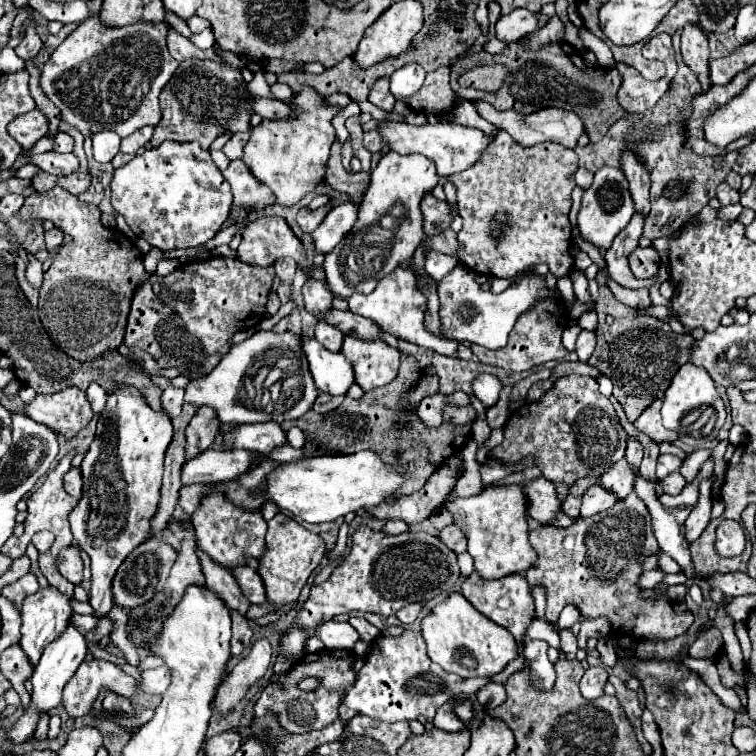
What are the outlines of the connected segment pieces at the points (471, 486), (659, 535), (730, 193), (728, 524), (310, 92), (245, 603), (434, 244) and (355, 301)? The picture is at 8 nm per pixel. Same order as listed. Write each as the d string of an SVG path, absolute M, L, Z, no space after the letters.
M469 440L467 446L461 448L461 456L463 456L463 464L465 464L465 474L457 480L455 488L451 490L453 496L467 498L467 496L473 496L473 494L479 494L481 490L485 490L487 485L481 482L481 476L479 476L481 464L477 462L475 452L477 452L475 440Z
M637 476L633 490L649 508L649 514L653 520L653 532L655 532L655 538L659 542L659 548L663 552L667 552L681 566L681 572L689 580L709 580L711 576L699 576L693 570L689 546L687 546L685 536L683 536L683 522L689 516L689 508L665 508L655 496L657 494L655 486L657 486L655 482L643 480L641 476Z
M723 182L723 184L719 184L719 188L717 188L717 200L725 206L725 204L735 204L737 200L739 200L739 192L737 190L733 190L727 182Z
M723 520L717 528L715 548L717 548L719 556L725 556L725 558L741 554L745 548L743 528L735 520Z
M303 88L303 92L299 92L293 100L295 104L291 106L295 110L293 120L263 120L259 126L251 128L251 138L245 146L243 162L249 166L259 182L267 184L273 190L277 204L297 204L323 180L325 164L329 160L329 148L335 140L331 118L339 112L339 108L325 106L323 100L325 98L319 96L313 88Z
M197 548L197 556L199 556L199 562L201 562L201 570L203 570L207 588L211 588L215 594L219 594L221 600L223 600L231 610L237 610L237 612L245 614L247 608L249 608L249 600L241 594L239 586L235 584L235 578L227 572L227 568L215 564L215 562L213 562L203 550L199 550L199 548Z
M447 230L439 236L433 236L433 238L425 238L425 244L433 250L442 252L443 254L451 255L456 257L458 260L457 250L457 234L453 230Z
M395 268L395 272L389 272L389 276L385 276L383 280L379 280L377 288L371 294L359 294L355 292L349 300L349 310L365 316L369 320L373 320L383 332L393 334L399 340L429 348L437 354L445 354L445 356L453 356L457 350L455 342L449 340L439 340L437 336L433 336L431 332L427 332L425 328L425 308L427 308L427 296L423 296L423 292L419 292L419 286L415 284L415 272L411 268Z

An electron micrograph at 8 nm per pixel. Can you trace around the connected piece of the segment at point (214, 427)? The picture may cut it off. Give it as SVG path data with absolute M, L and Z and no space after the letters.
M201 406L197 416L193 416L193 420L189 422L187 426L187 446L185 446L185 452L187 452L187 460L199 456L199 452L205 452L207 448L211 448L211 444L215 442L215 436L219 432L219 418L215 414L213 408L207 408L207 406Z

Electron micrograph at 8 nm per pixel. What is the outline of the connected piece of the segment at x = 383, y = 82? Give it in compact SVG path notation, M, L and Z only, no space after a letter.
M389 76L379 78L379 80L371 86L371 92L369 92L369 98L367 98L367 100L369 100L373 106L381 108L381 110L387 110L387 112L393 110L395 98L393 98L393 94L389 92Z

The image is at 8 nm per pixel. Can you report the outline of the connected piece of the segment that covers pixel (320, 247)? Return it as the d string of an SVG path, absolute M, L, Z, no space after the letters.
M351 202L331 208L327 216L323 218L323 222L319 224L319 228L311 232L315 252L329 254L343 240L343 236L351 230L351 226L355 224L355 216L357 216L357 206Z

